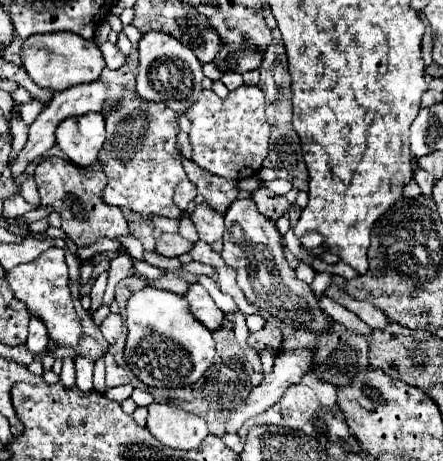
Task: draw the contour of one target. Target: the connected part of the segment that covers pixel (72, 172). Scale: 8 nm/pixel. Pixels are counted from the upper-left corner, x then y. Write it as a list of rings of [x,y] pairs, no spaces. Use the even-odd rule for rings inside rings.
[[[46,158],[36,166],[34,182],[40,192],[40,202],[44,206],[52,206],[62,216],[62,230],[72,238],[78,246],[90,246],[98,238],[108,236],[126,236],[128,234],[128,222],[118,206],[110,206],[104,202],[102,192],[106,186],[106,176],[102,170],[92,172],[78,168],[62,158]]]

